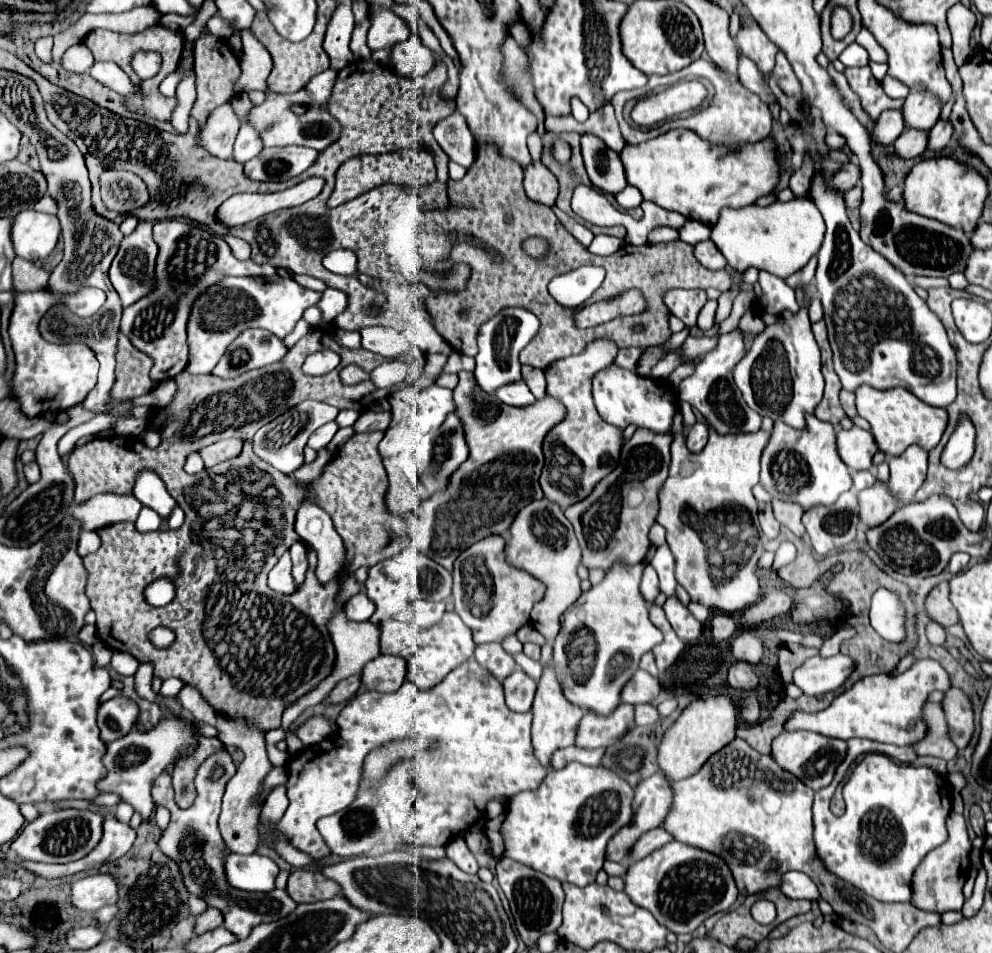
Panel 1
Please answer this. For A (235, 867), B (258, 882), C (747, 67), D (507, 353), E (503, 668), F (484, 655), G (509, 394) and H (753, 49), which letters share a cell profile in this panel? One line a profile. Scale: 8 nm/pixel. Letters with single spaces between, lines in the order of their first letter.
A B
C
D
E F
G
H

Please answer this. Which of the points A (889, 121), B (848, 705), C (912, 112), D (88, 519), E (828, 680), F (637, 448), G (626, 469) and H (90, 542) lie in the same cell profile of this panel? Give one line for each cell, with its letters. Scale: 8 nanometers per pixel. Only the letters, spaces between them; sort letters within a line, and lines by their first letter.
A
B
C
D
E
F G
H

